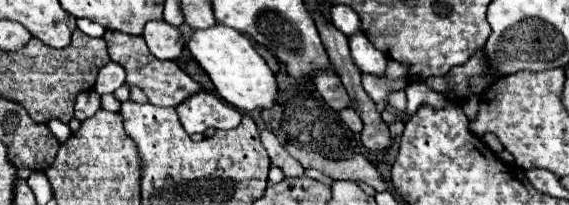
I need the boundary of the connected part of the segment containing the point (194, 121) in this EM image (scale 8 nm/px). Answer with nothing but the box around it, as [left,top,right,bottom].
[176,93,242,135]

